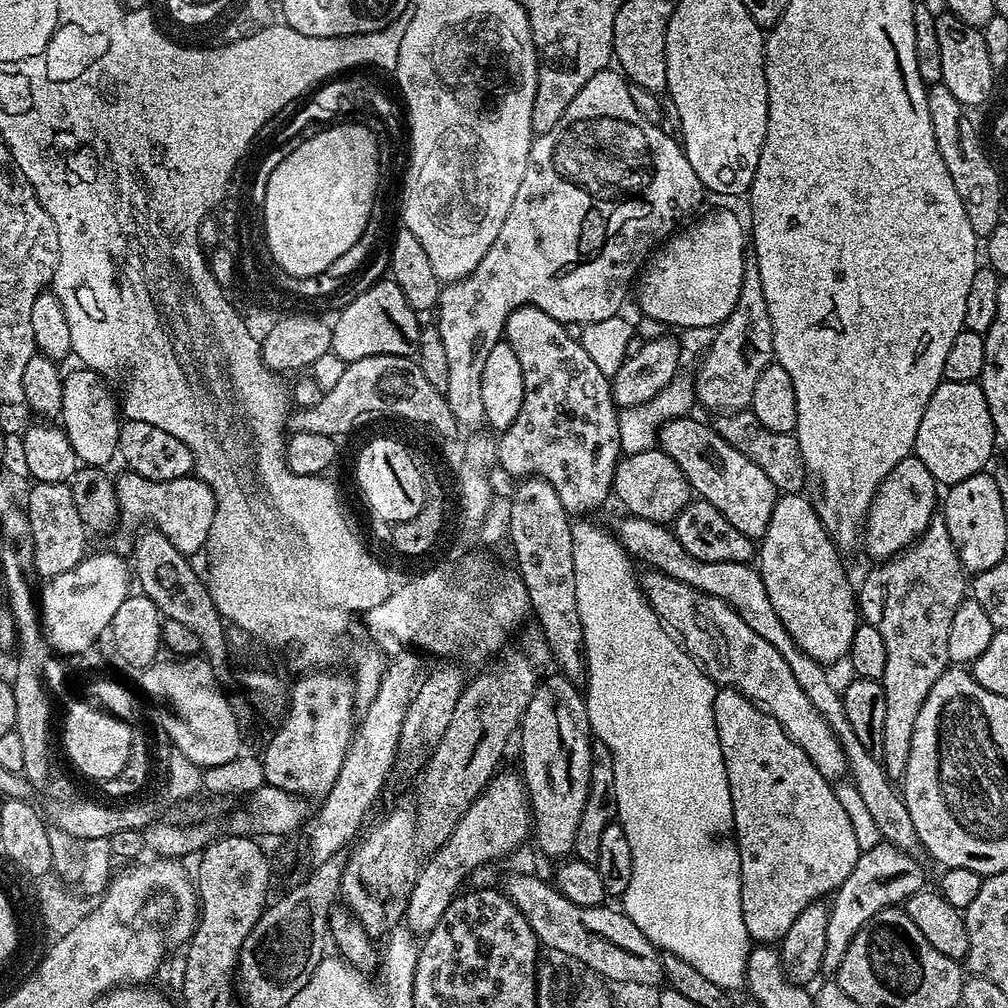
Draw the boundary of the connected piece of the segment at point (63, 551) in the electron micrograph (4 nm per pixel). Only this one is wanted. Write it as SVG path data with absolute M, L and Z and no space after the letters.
M54 482L33 483L26 492L26 509L29 520L29 531L34 540L34 566L40 578L51 578L74 570L78 562L86 556L84 536L86 529L80 523L78 510L74 510L72 489L68 484Z

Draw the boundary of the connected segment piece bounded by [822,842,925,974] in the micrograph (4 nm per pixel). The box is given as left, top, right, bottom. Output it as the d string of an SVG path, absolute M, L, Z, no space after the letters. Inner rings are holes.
M879 843L872 849L861 851L858 862L854 862L854 870L846 877L846 882L836 889L830 900L828 909L826 952L822 959L825 973L835 974L842 966L842 958L846 958L846 950L850 950L850 942L854 942L854 934L874 918L883 908L903 905L908 897L921 891L924 884L924 868L916 861L917 857L910 852L903 852L893 844Z

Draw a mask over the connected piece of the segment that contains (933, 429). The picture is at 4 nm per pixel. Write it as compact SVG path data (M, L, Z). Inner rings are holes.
M944 380L934 390L926 414L922 414L914 455L930 470L937 485L951 486L985 471L992 460L992 447L997 444L990 406L986 406L986 394L979 383Z

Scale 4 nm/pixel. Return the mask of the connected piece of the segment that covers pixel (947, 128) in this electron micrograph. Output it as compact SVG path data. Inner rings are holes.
M942 82L928 88L928 105L938 154L942 154L942 162L946 162L950 178L954 178L954 190L958 190L958 198L962 198L962 206L966 206L966 218L970 218L970 226L974 226L974 234L978 238L987 238L1002 222L1000 176L991 158L984 153L984 144L971 118L967 116L969 113L965 104L958 102L958 98L954 98L954 94L950 94Z

